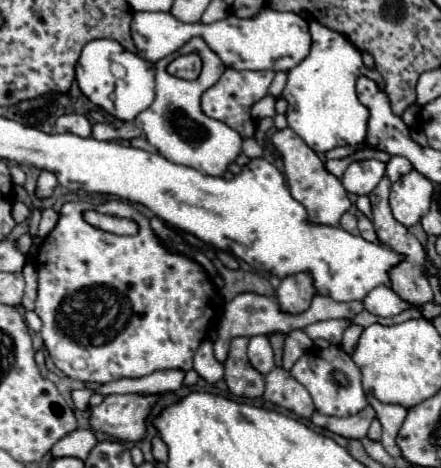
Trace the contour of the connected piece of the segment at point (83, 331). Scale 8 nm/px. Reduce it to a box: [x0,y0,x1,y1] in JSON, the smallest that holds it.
[34,200,224,384]

